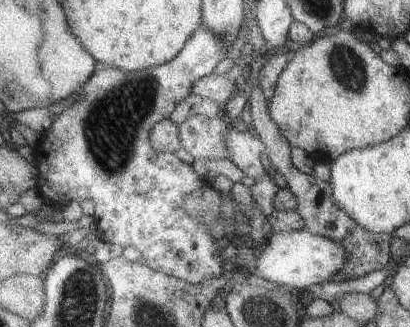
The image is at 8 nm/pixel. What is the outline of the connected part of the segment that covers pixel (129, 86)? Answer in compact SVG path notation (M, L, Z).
M200 25L182 52L164 65L132 72L100 66L90 81L77 91L78 101L56 117L52 128L45 133L40 150L35 153L39 170L36 187L45 203L64 209L71 201L79 204L84 199L92 200L96 229L105 244L116 244L123 249L136 247L143 254L143 264L194 285L227 276L222 269L220 247L211 233L213 226L196 219L186 207L190 197L200 189L208 189L207 181L178 155L154 149L150 135L160 121L170 118L176 107L192 94L194 83L212 74L216 65L226 58L226 47L224 37Z

